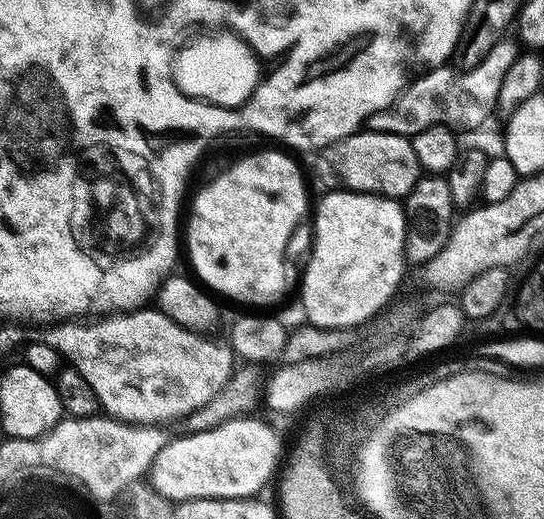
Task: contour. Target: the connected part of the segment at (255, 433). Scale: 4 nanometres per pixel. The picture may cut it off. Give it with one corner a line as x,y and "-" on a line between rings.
241,415
231,421
220,423
208,431
199,433
187,432
186,437
167,440
165,447
156,455
154,464
148,474
149,484
154,486
160,495
167,497
172,503
192,500
212,500
214,498
253,498
270,480
275,480
279,472
278,460
283,460
282,441
278,433
266,421
258,417

